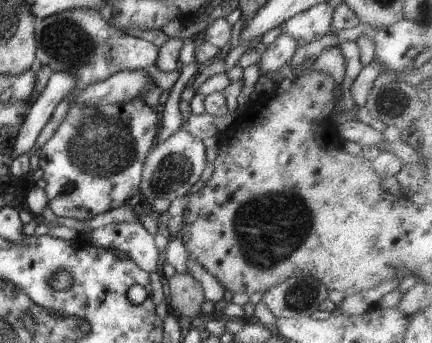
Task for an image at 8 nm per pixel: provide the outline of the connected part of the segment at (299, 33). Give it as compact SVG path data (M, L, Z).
M320 3L308 10L295 14L280 26L282 34L288 34L302 46L320 40L333 30L334 8L328 3Z

